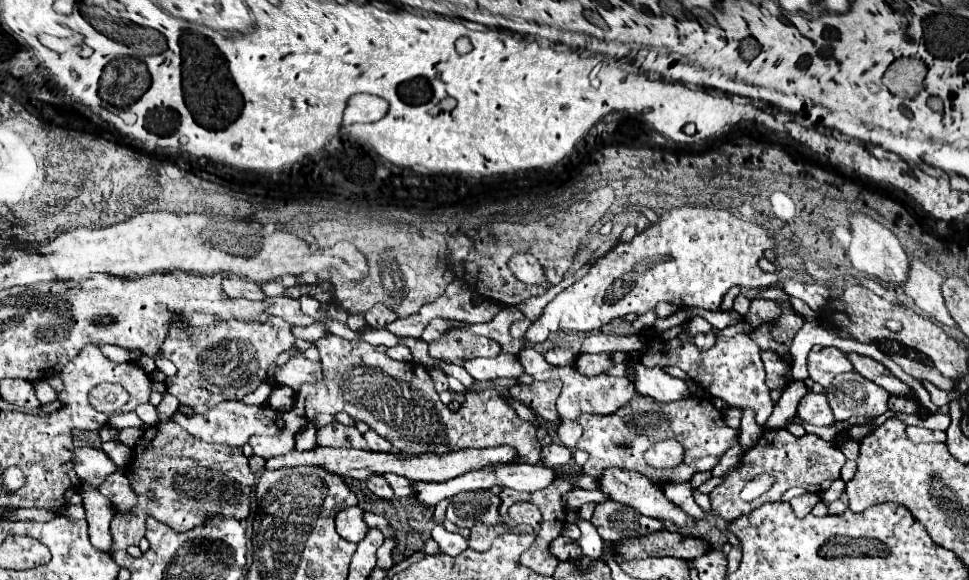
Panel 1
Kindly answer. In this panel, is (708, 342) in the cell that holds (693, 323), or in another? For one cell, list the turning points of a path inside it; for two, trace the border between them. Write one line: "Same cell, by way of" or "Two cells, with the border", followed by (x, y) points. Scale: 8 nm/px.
Two cells, with the border (693, 340), (698, 334), (709, 334), (713, 329)

